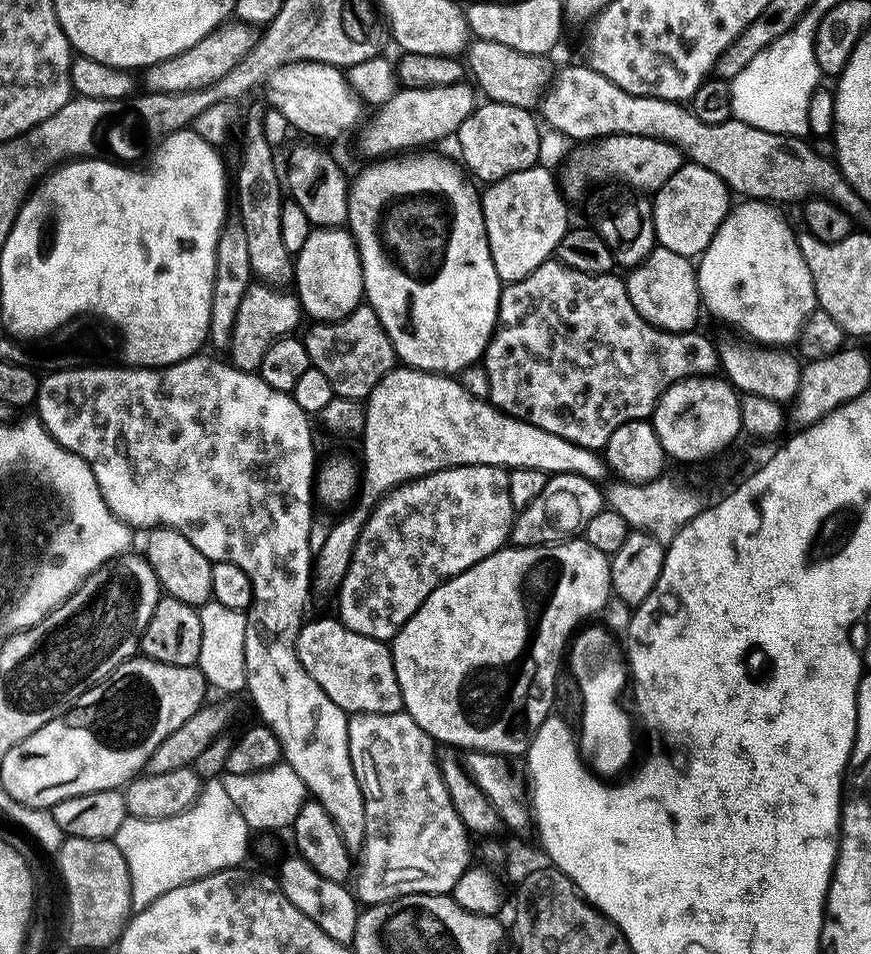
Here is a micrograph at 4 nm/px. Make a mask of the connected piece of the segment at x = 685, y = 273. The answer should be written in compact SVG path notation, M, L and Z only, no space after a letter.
M657 246L626 276L630 302L656 328L664 328L667 332L691 332L697 327L700 312L702 316L696 270L697 265L689 257Z

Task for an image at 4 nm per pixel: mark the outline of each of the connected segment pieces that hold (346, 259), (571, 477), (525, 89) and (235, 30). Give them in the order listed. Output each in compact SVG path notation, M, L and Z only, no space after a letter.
M344 226L316 228L306 238L306 246L294 256L295 295L301 309L316 322L341 320L360 307L365 299L360 251L351 231Z
M558 472L549 475L546 486L530 506L515 513L510 540L516 546L554 544L583 533L586 522L605 507L605 497L597 481L587 480L578 474Z
M479 38L473 39L466 48L467 71L470 73L470 76L473 76L471 79L474 81L475 87L481 93L484 91L488 95L485 97L491 103L509 104L510 106L518 106L519 108L527 108L529 110L537 107L538 99L541 97L546 81L553 77L554 67L552 68L552 64L548 59L547 55L535 56L534 54L526 54L525 52L514 50L510 46L502 46L502 42L490 42L489 40L481 40Z
M233 24L221 26L214 29L206 38L202 38L194 46L190 46L184 52L179 52L176 56L166 58L157 64L149 64L146 69L151 87L156 92L185 92L186 90L198 90L218 82L222 74L228 74L250 54L250 50L257 42L257 35L247 27Z

